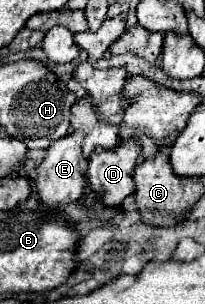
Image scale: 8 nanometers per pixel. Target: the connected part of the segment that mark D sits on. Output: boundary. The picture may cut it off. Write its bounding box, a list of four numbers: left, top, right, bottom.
[86,141,140,207]

